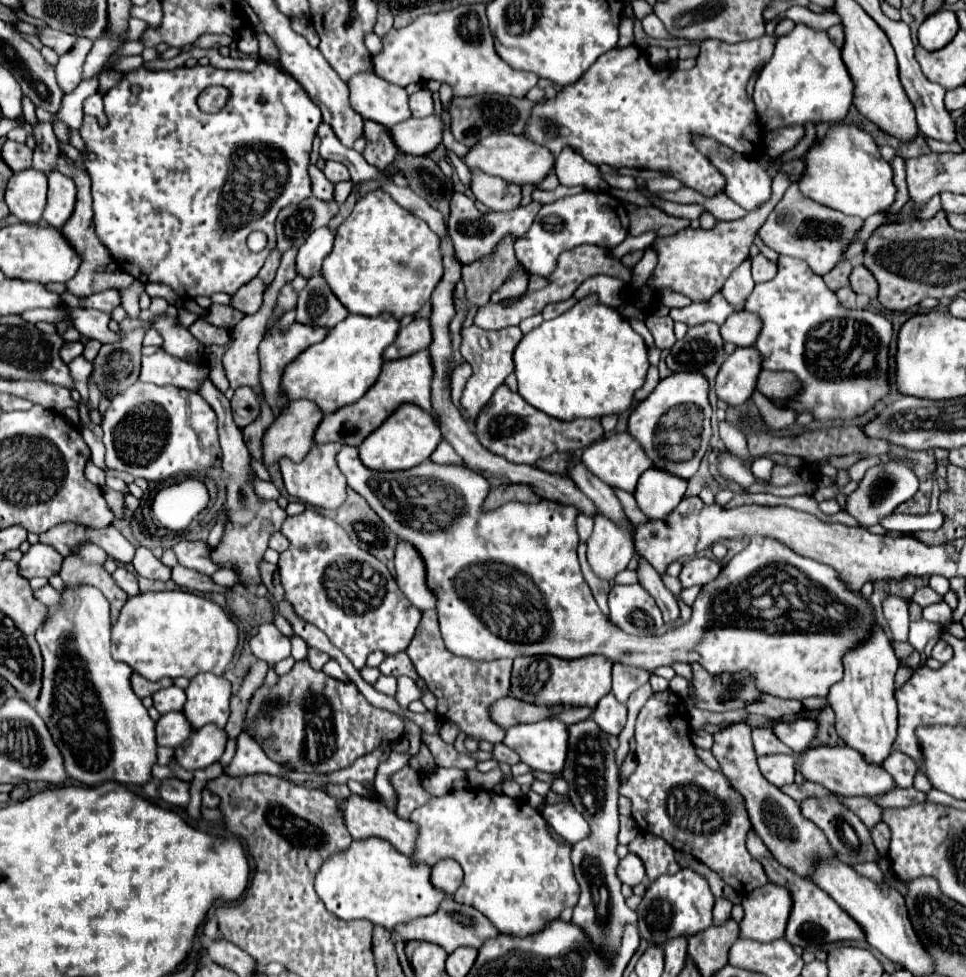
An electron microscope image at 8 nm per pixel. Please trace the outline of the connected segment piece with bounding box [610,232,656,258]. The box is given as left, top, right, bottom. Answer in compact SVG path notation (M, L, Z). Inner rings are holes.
M646 232L646 234L640 234L640 236L628 236L620 246L616 246L614 250L610 250L610 256L612 258L622 258L628 252L644 250L646 246L650 246L654 242L654 238L656 238L654 232Z

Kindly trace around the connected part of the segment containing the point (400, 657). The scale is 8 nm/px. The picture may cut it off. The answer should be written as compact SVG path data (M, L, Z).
M406 652L388 654L386 660L380 664L380 672L386 674L386 676L394 676L394 678L398 678L398 676L408 676L412 680L420 678L416 668L414 668L414 664L412 664L412 660L408 658Z

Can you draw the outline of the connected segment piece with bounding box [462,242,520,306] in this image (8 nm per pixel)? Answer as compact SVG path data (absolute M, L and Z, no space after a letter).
M502 242L494 258L484 258L462 268L462 282L466 286L466 300L474 306L486 306L490 296L502 286L514 270L520 268L520 262L512 248L514 242Z

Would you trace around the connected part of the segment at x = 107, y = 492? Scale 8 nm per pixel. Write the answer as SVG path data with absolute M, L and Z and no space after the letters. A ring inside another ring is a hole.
M106 486L102 492L104 492L104 498L106 498L108 506L114 510L114 514L116 514L116 516L120 516L120 514L122 514L122 506L124 506L122 494L120 494L120 492L114 492L114 490L112 490L112 488L108 488L108 486Z

